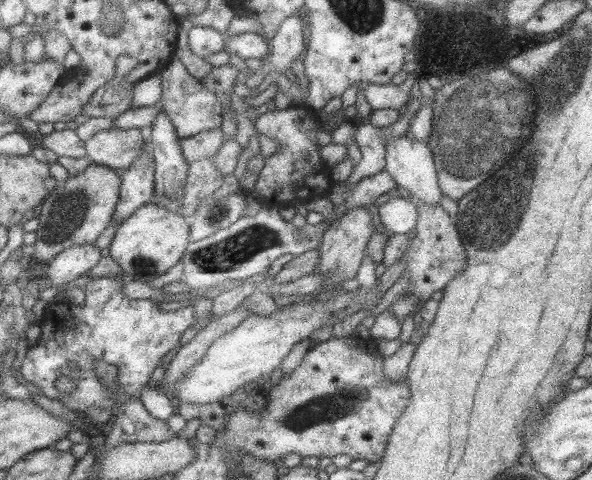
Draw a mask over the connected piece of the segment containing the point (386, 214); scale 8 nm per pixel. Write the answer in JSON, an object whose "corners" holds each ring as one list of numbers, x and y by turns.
{"corners":[[391,197,377,207,380,226,392,234,407,234,415,228,417,211,415,200]]}

